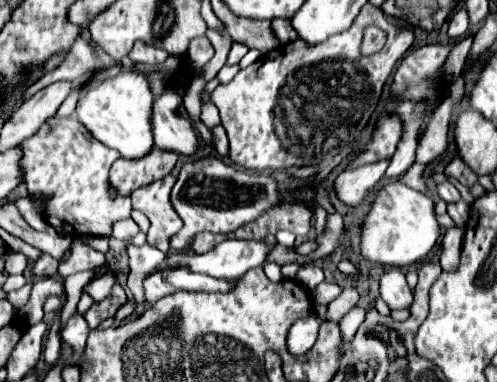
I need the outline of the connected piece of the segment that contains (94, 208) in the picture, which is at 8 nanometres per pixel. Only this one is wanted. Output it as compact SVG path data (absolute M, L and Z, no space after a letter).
M56 116L56 126L42 126L34 136L20 144L24 152L22 168L26 168L26 186L30 192L46 192L50 200L44 206L44 216L58 232L80 236L112 238L112 224L130 218L130 196L120 196L108 180L108 170L118 158L118 152L106 148L68 116Z

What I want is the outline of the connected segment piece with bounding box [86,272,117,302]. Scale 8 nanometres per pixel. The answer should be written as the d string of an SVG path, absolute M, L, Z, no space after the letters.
M108 272L108 274L94 279L94 282L90 282L88 288L86 288L86 292L90 292L96 302L98 302L98 300L104 300L104 298L110 294L110 290L112 290L112 286L114 286L116 281L117 278Z

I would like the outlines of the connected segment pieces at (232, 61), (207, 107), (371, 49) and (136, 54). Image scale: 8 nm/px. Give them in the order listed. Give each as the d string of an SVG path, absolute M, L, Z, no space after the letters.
M233 42L231 49L229 51L227 57L227 65L236 65L240 62L240 60L244 57L244 55L248 52L247 46L242 43Z
M211 103L202 104L201 121L209 128L220 124L219 111Z
M366 26L362 46L360 46L362 56L370 56L370 54L380 52L384 48L384 42L386 42L386 32L384 30L380 30L376 26Z
M136 42L132 52L128 54L132 62L144 62L144 64L156 64L156 62L162 62L168 58L168 52L162 50L162 48L154 48L152 44L146 44L146 42Z

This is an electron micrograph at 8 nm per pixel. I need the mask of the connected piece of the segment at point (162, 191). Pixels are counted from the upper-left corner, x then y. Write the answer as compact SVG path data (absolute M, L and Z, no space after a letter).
M166 176L132 192L132 206L150 220L148 242L162 252L168 252L170 236L182 228L182 220L178 220L178 214L170 208L170 188L174 180L174 176Z

